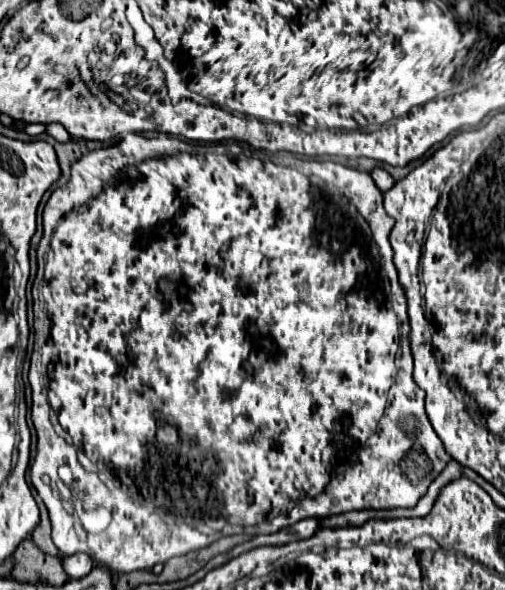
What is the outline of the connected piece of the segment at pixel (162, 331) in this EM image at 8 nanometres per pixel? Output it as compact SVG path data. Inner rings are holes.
M128 135L128 137L124 137L124 139L122 139L122 141L120 141L120 143L116 143L116 145L112 145L112 147L106 147L106 149L100 149L100 151L90 151L90 153L86 153L86 155L84 155L84 157L82 157L82 159L80 159L80 161L76 161L76 163L74 163L74 165L72 165L72 179L70 179L70 181L68 181L68 183L66 183L66 185L60 185L60 187L56 187L56 191L54 191L54 193L52 193L52 195L50 195L50 199L48 199L48 203L46 203L46 207L44 207L44 233L42 233L42 239L40 239L40 243L38 243L38 249L36 249L36 259L38 259L38 273L36 273L36 277L35 277L35 278L36 278L36 279L34 279L34 282L33 282L33 285L32 285L32 294L33 294L33 300L34 300L34 306L35 306L35 307L36 307L36 309L35 309L35 310L40 310L40 309L41 309L41 308L39 308L39 305L40 305L40 304L41 304L41 301L39 301L39 300L41 300L41 298L40 298L40 296L41 296L41 294L40 294L40 293L41 293L41 292L42 292L42 303L44 303L44 309L46 309L46 315L48 315L48 319L50 319L50 331L48 331L48 337L46 337L46 341L44 341L44 345L42 345L42 347L40 347L40 355L42 355L42 363L46 363L46 375L48 375L48 397L46 397L46 391L44 391L44 385L42 385L42 373L40 373L40 367L38 367L38 355L34 355L34 357L32 357L32 361L31 361L31 365L30 365L30 370L29 370L29 373L28 373L28 379L29 379L29 383L30 383L30 387L32 387L32 423L34 423L34 429L36 429L36 457L34 457L34 461L32 461L32 467L30 467L30 481L32 481L32 485L34 485L34 489L36 489L36 491L38 491L38 495L40 495L40 497L42 497L42 501L44 501L44 505L46 505L46 509L48 509L48 515L50 515L50 523L52 523L52 541L54 541L54 545L56 545L56 547L58 547L58 549L60 549L60 551L62 551L62 553L64 553L64 555L72 555L72 553L86 553L86 555L90 555L90 557L92 557L92 559L94 559L94 561L96 561L96 563L104 563L104 565L106 565L106 567L112 567L112 571L116 571L116 573L130 573L130 571L138 571L138 569L152 569L152 565L156 565L156 563L166 563L166 561L168 561L168 559L172 559L172 557L178 557L178 555L186 555L186 553L188 553L188 551L196 551L196 549L202 549L202 547L208 547L208 545L210 545L210 543L214 543L214 541L216 541L216 539L220 539L220 537L224 537L224 535L236 535L236 533L248 533L248 535L262 535L262 533L276 533L276 531L280 531L280 529L286 529L286 527L290 527L290 525L294 525L294 523L296 523L296 521L300 521L300 519L306 519L306 517L316 517L316 519L326 519L326 517L330 517L330 515L338 515L338 513L346 513L346 511L354 511L354 509L376 509L376 511L380 511L380 509L396 509L396 507L412 507L412 505L416 505L416 503L418 503L418 499L420 499L420 495L424 495L424 491L426 491L426 489L428 489L428 485L430 485L430 483L432 483L432 481L434 481L434 479L436 479L436 475L440 475L440 471L442 471L442 469L444 469L444 467L446 467L446 465L448 465L448 461L450 461L450 459L446 459L446 451L444 451L444 445L442 445L442 441L440 441L440 439L438 439L438 435L436 435L436 433L434 433L434 429L432 429L432 425L430 425L430 423L428 423L428 417L427 417L427 414L426 414L426 411L424 411L424 403L425 403L425 392L424 392L424 391L423 391L423 390L422 390L422 389L420 389L420 387L418 387L418 385L416 385L416 383L414 383L414 378L413 378L413 373L412 373L412 371L411 371L411 365L408 365L408 363L406 363L406 361L405 361L405 359L406 359L406 360L407 360L407 359L408 359L408 356L406 356L406 355L405 355L405 354L404 354L404 353L402 353L402 350L403 350L403 349L404 349L404 344L405 344L405 347L406 347L406 345L407 345L407 344L408 344L408 343L406 343L406 342L404 342L404 341L403 341L403 340L401 340L401 343L400 343L400 346L399 346L399 347L400 347L400 350L401 350L401 352L400 352L400 350L399 350L399 352L398 352L398 337L400 337L400 333L398 333L398 320L399 320L399 321L400 321L400 322L399 322L399 324L403 324L403 323L406 323L406 324L408 324L408 315L407 315L407 303L406 303L406 297L405 297L405 292L404 292L404 289L403 289L403 287L402 287L402 286L401 286L401 284L400 284L400 281L399 281L399 277L398 277L398 273L397 273L397 270L396 270L396 268L395 268L395 265L394 265L394 263L393 263L393 250L392 250L392 247L390 247L390 241L388 241L388 235L390 235L390 229L392 229L392 227L394 227L394 219L392 219L392 217L390 217L390 215L386 215L386 211L384 211L384 207L382 207L382 193L380 193L380 189L378 189L378 187L376 187L376 185L374 185L374 181L372 181L372 177L370 177L370 173L366 173L366 171L358 171L358 169L350 169L350 167L344 167L344 165L340 165L340 163L332 163L332 161L302 161L302 163L300 163L300 165L298 165L298 163L276 163L276 161L274 161L274 159L270 159L270 157L258 157L258 155L248 155L248 153L238 153L238 147L236 147L236 145L232 145L232 143L228 143L228 145L226 145L226 143L198 143L198 145L192 145L192 143L184 143L184 141L180 141L180 139L176 139L176 137L152 137L152 139L148 139L148 137L142 137L142 135ZM300 165L302 165L302 167L308 167L308 171L312 171L312 175L308 175L308 173L304 173L304 171L302 171L302 167L300 167ZM50 411L54 411L54 413L56 413L56 417L58 417L58 423L60 423L60 425L62 425L62 429L64 429L64 431L66 431L66 433L68 433L68 435L70 435L70 437L72 437L72 441L74 441L74 445L76 445L76 447L78 447L78 443L82 443L82 447L90 447L90 451L94 451L94 453L96 453L96 457L98 457L98 465L100 465L100 471L104 471L104 473L106 473L106 475L108 475L108 477L112 477L112 479L114 479L114 481L116 481L116 483L114 483L114 485L116 485L116 487L118 487L118 489L108 489L108 487L106 487L106 485L104 485L104 483L102 483L102 481L100 481L100 479L98 479L98 475L96 475L96 473L86 473L86 471L82 471L82 469L76 469L76 467L78 467L78 465L74 465L74 461L72 461L72 459L76 459L76 449L72 449L72 447L70 447L70 445L66 445L66 441L64 441L64 439L62 439L62 437L60 437L60 435L58 435L58 433L56 433L56 431L54 431L54 425L52 425L52 421L50 421ZM94 433L98 433L98 435L100 435L100 439L96 439L96 437L94 437ZM192 445L194 445L194 447L196 447L196 445L198 445L198 455L194 455L194 457L192 457ZM70 461L72 461L72 469L74 469L74 471L76 471L76 475L74 475L74 477L76 477L76 487L80 487L80 495L78 495L78 497L76 497L76 499L82 499L82 501L84 501L84 503L86 503L86 505L84 505L84 507L88 507L88 509L90 509L90 507L106 507L106 509L108 509L108 511L110 511L110 513L112 513L112 521L110 521L110 525L108 525L108 531L100 531L100 533L88 533L88 531L82 531L82 525L80 525L80 519L78 519L78 517L76 517L76 515L74 515L74 511L72 511L72 505L70 505L70 503L66 503L66 501L64 501L64 497L62 497L62 493L60 493L60 491L58 491L58 483L60 483L60 477L58 477L58 467L60 467L60 465L70 465Z

